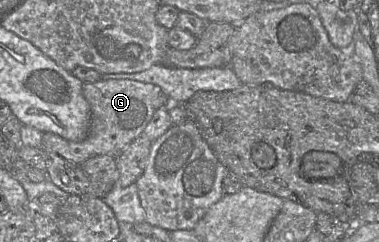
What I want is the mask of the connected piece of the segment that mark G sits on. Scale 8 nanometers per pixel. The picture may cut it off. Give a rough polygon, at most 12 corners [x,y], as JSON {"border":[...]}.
{"border":[[135,80],[83,83],[86,138],[51,132],[45,151],[77,165],[117,156],[173,104]]}

